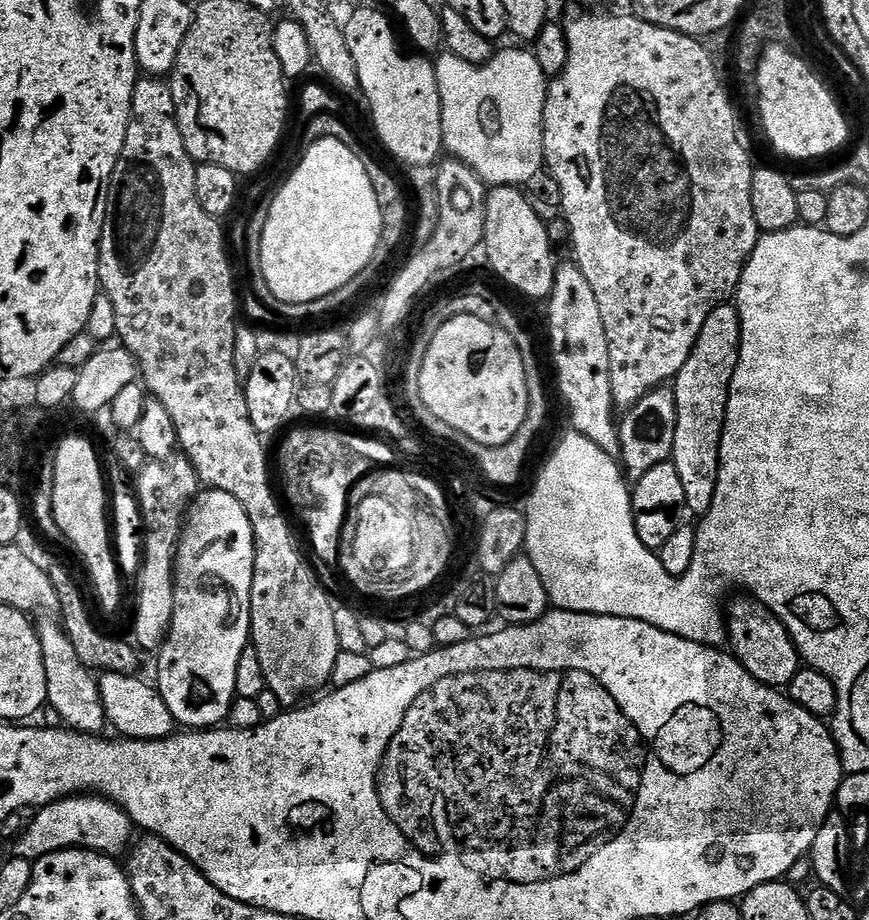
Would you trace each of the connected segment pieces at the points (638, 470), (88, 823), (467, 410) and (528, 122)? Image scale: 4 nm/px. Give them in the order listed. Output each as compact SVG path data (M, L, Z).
M668 386L655 388L642 398L638 398L638 402L619 417L620 455L618 463L629 481L638 481L649 470L654 470L654 466L671 461L677 422L676 393Z
M77 794L56 800L43 805L36 814L36 833L32 840L44 852L57 852L60 848L89 848L91 852L103 852L116 858L133 839L134 825L128 815L114 801L106 800L99 794Z
M454 316L447 320L434 334L420 364L420 390L422 401L434 418L446 422L446 426L466 434L466 437L482 446L500 447L510 442L526 419L528 394L522 354L514 339L500 328L499 323L482 322L470 316Z
M508 48L505 52L497 51L491 60L482 65L462 62L462 58L447 54L440 55L435 57L434 63L438 94L442 98L442 134L447 155L473 168L485 185L524 186L531 176L538 175L545 167L544 107L550 80L538 64L534 52Z

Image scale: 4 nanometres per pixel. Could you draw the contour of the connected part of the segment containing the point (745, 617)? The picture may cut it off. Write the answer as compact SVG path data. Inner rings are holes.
M740 594L728 608L728 640L732 643L731 655L736 657L737 662L755 680L762 682L767 688L783 689L802 667L800 653L796 651L782 622L759 600L747 595Z

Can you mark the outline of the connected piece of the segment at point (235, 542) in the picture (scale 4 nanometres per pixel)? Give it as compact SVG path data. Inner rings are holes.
M203 489L198 492L192 500L188 513L185 516L184 527L181 529L180 540L176 547L176 562L173 568L173 580L175 582L174 614L171 618L171 629L167 638L158 650L160 661L156 664L155 687L158 689L160 697L166 702L170 710L173 721L177 725L188 730L211 730L223 725L228 719L228 711L232 701L236 699L235 678L237 677L238 660L242 652L249 647L251 641L252 611L250 610L250 590L253 588L254 558L256 557L256 547L254 546L253 524L249 516L244 511L242 504L232 494L216 489Z

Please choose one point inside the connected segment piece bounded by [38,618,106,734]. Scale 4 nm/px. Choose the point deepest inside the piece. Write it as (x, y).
(73, 693)

